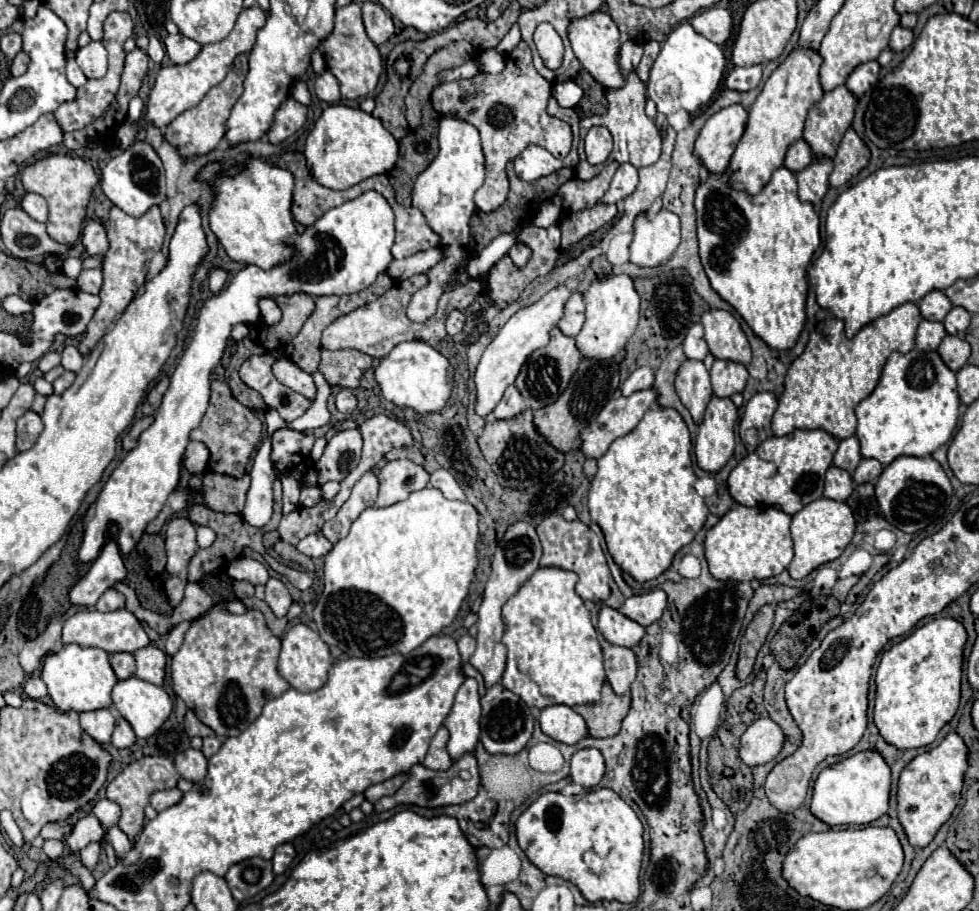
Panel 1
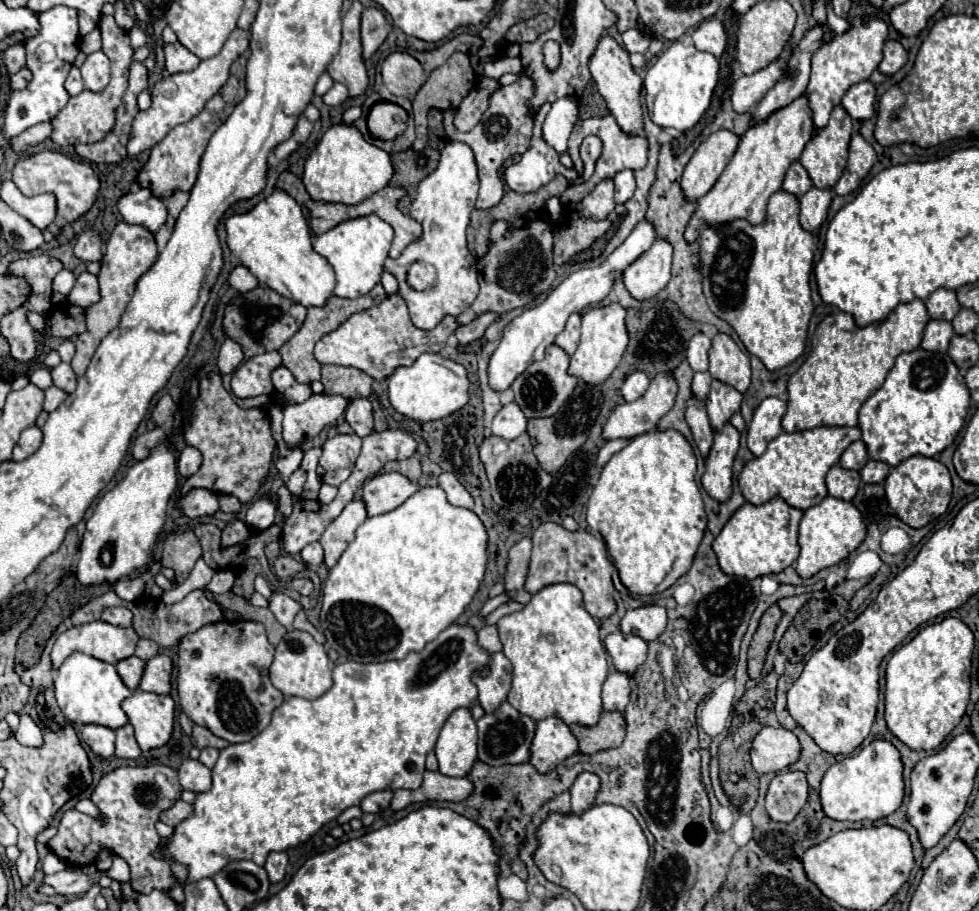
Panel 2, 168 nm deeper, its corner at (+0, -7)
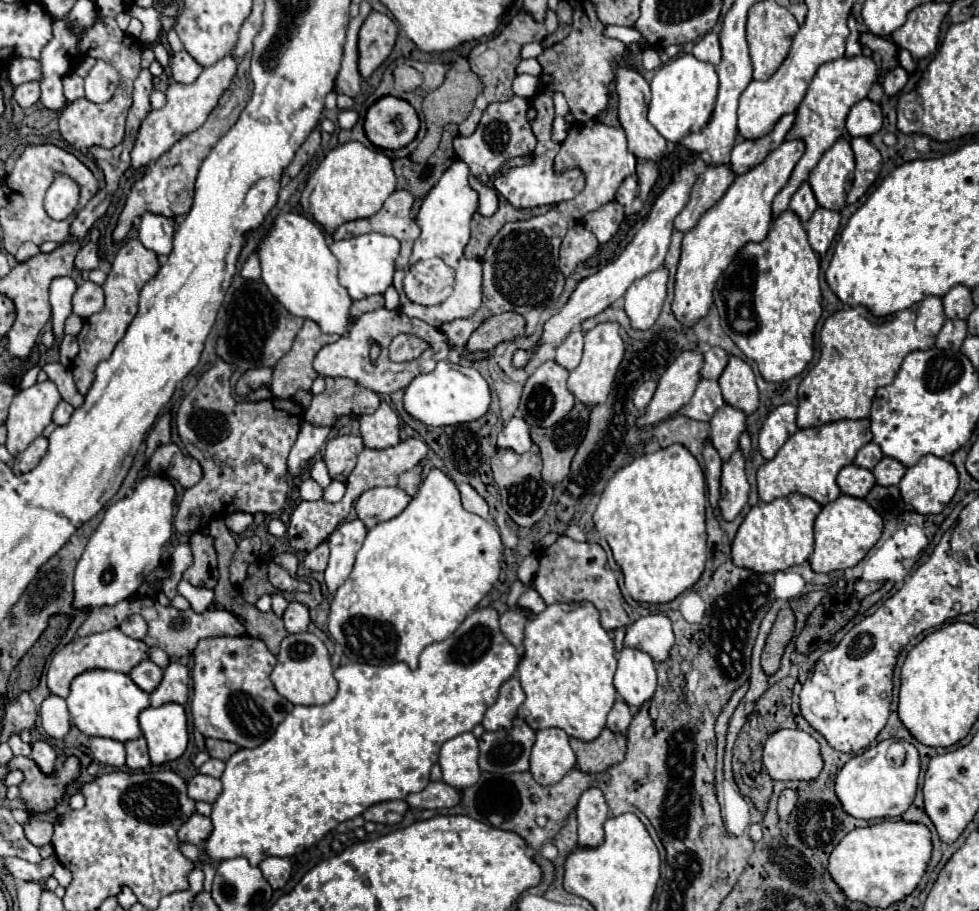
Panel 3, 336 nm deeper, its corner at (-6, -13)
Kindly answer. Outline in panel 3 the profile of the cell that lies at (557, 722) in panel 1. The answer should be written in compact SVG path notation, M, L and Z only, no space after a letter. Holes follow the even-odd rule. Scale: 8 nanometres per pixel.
M547 728L537 732L531 752L529 772L541 786L559 782L571 768L575 768L575 752L569 746L569 736L561 728Z

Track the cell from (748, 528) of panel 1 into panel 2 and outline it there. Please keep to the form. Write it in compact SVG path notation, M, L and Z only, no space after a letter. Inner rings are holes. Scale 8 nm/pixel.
M771 498L769 502L755 506L743 504L725 524L717 540L713 542L713 550L721 564L723 572L743 576L743 578L759 578L767 574L777 574L791 566L799 556L799 520L803 512L799 508L789 506L783 498Z

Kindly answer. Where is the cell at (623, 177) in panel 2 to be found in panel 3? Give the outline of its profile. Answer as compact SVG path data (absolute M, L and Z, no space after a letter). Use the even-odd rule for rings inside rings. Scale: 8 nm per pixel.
M637 176L625 178L623 184L621 184L619 190L617 190L615 200L617 200L619 204L623 204L623 206L631 206L631 204L633 204L633 198L635 198L635 194L637 194L637 186L639 186Z

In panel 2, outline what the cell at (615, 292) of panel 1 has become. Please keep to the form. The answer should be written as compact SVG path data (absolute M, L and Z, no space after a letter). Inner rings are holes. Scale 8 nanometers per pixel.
M609 304L603 308L593 308L587 310L583 314L583 330L581 330L581 344L577 348L577 352L571 356L571 366L569 366L569 374L583 380L585 384L603 384L611 372L615 370L615 366L619 364L629 336L627 336L627 328L625 328L625 308L621 308L619 304Z

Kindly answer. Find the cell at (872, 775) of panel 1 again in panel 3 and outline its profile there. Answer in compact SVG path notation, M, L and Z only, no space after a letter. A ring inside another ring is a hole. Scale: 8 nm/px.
M883 740L863 754L851 758L835 778L835 794L847 814L861 820L875 820L875 818L899 818L907 812L913 804L919 780L919 754L915 746L905 742L905 756L903 760L893 760L889 750L895 742L903 740Z

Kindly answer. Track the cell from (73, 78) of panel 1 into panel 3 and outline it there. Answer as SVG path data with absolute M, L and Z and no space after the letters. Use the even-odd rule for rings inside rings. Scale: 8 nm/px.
M71 72L71 74L67 74L63 78L63 86L65 86L65 98L67 98L67 102L75 102L79 98L85 98L83 78L77 76L75 72Z

